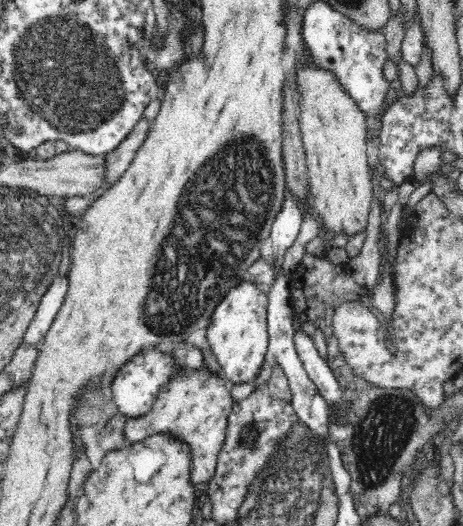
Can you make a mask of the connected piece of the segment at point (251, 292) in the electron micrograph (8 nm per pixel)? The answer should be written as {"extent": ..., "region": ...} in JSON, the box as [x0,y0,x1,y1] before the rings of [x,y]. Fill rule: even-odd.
{"extent":[207,279,268,383],"region":[[[246,279],[232,287],[213,310],[207,326],[210,348],[230,383],[253,382],[263,366],[268,350],[268,295],[264,288]]]}

